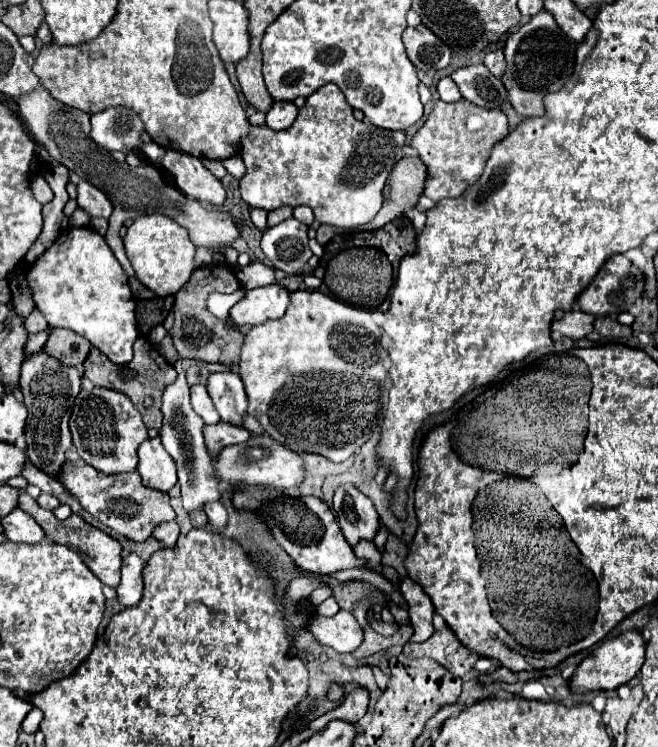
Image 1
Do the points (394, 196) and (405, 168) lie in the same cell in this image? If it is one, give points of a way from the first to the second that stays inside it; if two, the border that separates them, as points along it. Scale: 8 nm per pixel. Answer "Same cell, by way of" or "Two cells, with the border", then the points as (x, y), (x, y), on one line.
Same cell, by way of (395, 182)

